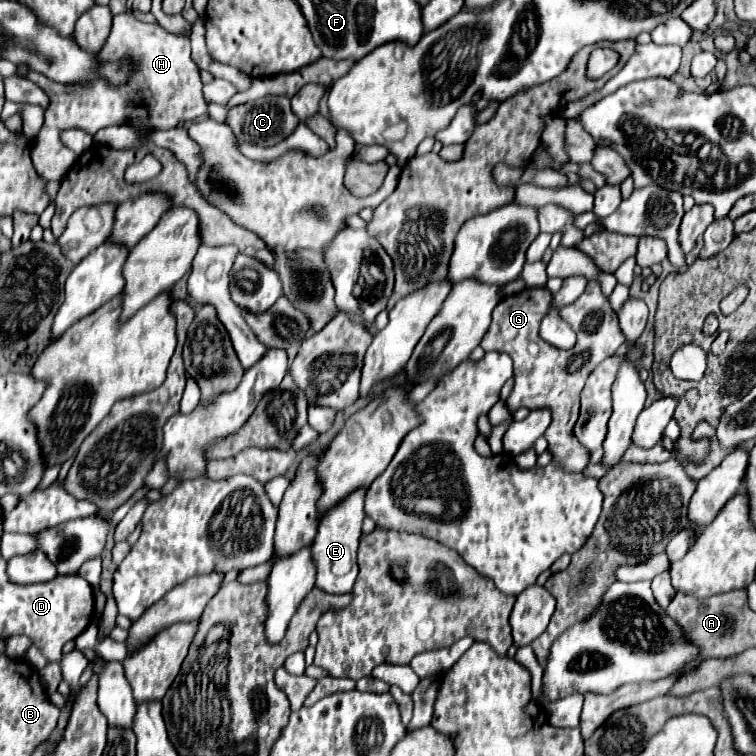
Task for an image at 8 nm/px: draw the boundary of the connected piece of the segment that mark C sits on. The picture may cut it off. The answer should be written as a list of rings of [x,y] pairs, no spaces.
[[[264,96],[260,100],[246,102],[246,104],[240,104],[232,110],[228,110],[226,124],[232,128],[232,132],[240,140],[244,140],[248,144],[272,146],[272,144],[278,144],[280,140],[288,138],[294,132],[294,128],[298,126],[298,116],[292,112],[290,100],[286,96]]]

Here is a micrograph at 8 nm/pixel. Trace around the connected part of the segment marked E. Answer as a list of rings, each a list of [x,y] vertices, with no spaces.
[[[366,490],[352,492],[346,500],[342,500],[338,506],[328,510],[324,518],[320,520],[318,534],[312,542],[312,562],[316,568],[316,588],[328,592],[328,594],[346,594],[352,592],[356,576],[358,576],[358,564],[356,564],[356,550],[360,542],[360,528],[364,520],[364,494]]]

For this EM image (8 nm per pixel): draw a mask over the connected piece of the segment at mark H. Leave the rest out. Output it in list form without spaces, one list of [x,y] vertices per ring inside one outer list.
[[[124,12],[124,14],[116,14],[114,16],[114,24],[112,24],[112,32],[106,38],[106,44],[102,46],[102,50],[96,54],[96,60],[100,64],[104,62],[124,62],[124,60],[132,60],[134,68],[128,76],[128,80],[120,86],[112,86],[108,80],[96,80],[92,84],[58,84],[46,76],[42,76],[40,72],[30,72],[28,78],[34,84],[40,84],[40,88],[44,90],[44,94],[48,96],[50,104],[44,112],[44,126],[36,136],[36,144],[32,146],[32,164],[36,168],[36,172],[46,178],[46,180],[62,180],[68,174],[68,168],[72,168],[72,164],[78,160],[78,156],[68,150],[60,138],[58,132],[64,128],[84,128],[86,132],[98,132],[100,128],[112,126],[112,124],[132,124],[132,126],[140,126],[140,128],[172,128],[176,124],[194,120],[198,116],[206,114],[206,100],[202,94],[202,80],[200,80],[200,68],[194,64],[194,60],[190,58],[190,44],[188,44],[188,36],[186,34],[172,34],[166,28],[162,28],[158,22],[154,24],[146,24],[134,18],[132,12]]]

